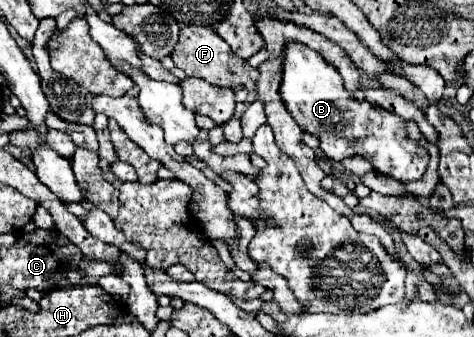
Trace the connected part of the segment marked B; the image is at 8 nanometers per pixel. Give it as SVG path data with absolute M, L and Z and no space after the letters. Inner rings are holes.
M288 42L284 46L282 58L280 96L284 100L284 106L304 132L320 138L320 150L328 158L342 160L352 154L362 154L376 172L392 176L400 182L418 180L424 174L428 152L420 150L412 140L408 140L404 132L404 120L400 116L348 96L336 68L332 68L318 52L300 42ZM352 140L360 140L356 148L350 146Z

